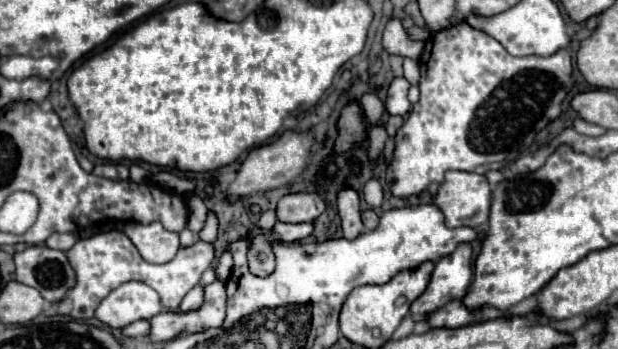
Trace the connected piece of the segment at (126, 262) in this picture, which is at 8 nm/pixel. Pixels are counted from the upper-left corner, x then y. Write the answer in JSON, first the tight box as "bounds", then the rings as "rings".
{"bounds":[43,231,213,321],"rings":[[[103,231],[103,233],[95,233],[89,239],[79,239],[67,251],[67,257],[69,257],[73,269],[77,271],[77,285],[67,293],[67,297],[63,301],[49,305],[43,313],[45,315],[61,313],[61,315],[69,315],[77,321],[89,321],[95,315],[95,309],[99,307],[99,303],[125,281],[147,283],[149,287],[153,287],[159,293],[165,309],[179,311],[181,299],[199,283],[203,271],[211,267],[213,245],[205,243],[205,241],[197,241],[195,245],[191,245],[187,249],[179,249],[179,253],[167,265],[151,265],[139,255],[137,247],[131,243],[131,239],[127,235],[123,235],[119,231]]]}

